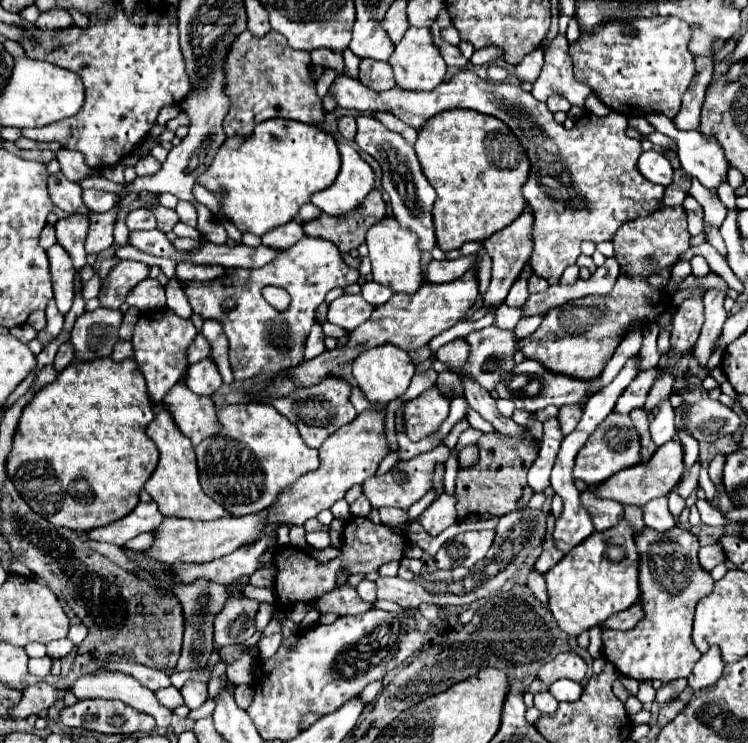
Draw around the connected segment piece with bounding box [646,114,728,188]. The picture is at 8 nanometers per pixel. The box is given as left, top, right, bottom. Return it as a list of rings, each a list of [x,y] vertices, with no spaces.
[[[650,114],[646,119],[655,130],[676,138],[678,160],[686,174],[698,178],[706,188],[718,188],[718,184],[726,178],[728,162],[714,136],[704,136],[700,130],[678,130],[663,114]]]

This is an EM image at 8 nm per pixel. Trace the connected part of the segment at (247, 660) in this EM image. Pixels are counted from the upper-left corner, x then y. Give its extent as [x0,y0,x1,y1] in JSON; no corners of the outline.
[226,654,254,686]

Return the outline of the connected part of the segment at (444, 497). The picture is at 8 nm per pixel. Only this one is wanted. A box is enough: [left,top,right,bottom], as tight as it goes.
[416,490,456,536]

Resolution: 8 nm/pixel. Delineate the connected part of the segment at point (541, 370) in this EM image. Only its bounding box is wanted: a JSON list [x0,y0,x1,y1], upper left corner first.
[496,360,592,412]

